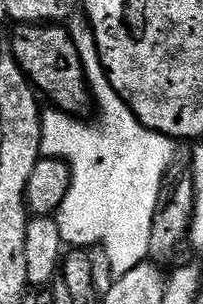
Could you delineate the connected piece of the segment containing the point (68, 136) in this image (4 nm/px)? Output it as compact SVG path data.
M71 16L68 28L86 72L86 84L90 86L97 108L98 105L102 108L102 129L98 125L89 125L86 119L63 113L57 107L47 108L42 114L42 156L66 161L72 171L72 183L68 187L68 195L64 195L64 203L56 214L63 242L70 247L98 245L94 247L101 247L105 251L108 255L108 263L112 263L115 278L120 278L128 271L132 271L132 267L143 264L150 257L152 215L156 215L156 199L160 195L160 183L176 161L174 157L176 141L175 138L145 129L130 110L126 98L121 97L112 87L104 63L100 59L94 29L85 16Z

